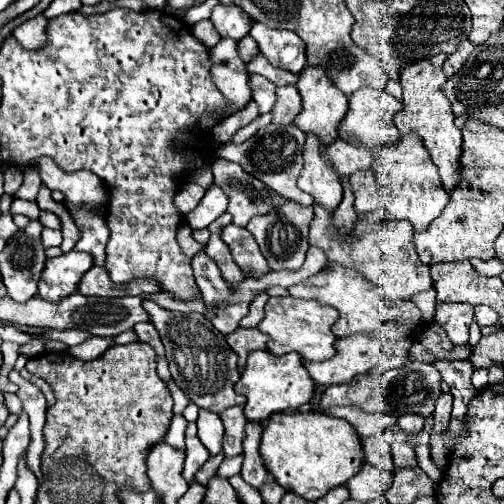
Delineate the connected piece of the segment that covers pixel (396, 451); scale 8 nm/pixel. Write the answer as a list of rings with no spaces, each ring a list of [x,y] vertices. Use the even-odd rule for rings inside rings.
[[[393,442],[391,444],[391,452],[393,452],[393,464],[395,466],[417,466],[415,450],[413,450],[411,444],[407,444],[407,442]]]

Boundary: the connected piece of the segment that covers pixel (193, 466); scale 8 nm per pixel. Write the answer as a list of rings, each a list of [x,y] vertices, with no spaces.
[[[187,424],[187,432],[185,432],[185,442],[187,442],[187,450],[185,450],[185,462],[183,462],[183,478],[185,480],[193,480],[193,474],[203,466],[203,462],[209,458],[209,452],[205,450],[205,446],[201,444],[201,440],[197,438],[197,430],[195,424]]]

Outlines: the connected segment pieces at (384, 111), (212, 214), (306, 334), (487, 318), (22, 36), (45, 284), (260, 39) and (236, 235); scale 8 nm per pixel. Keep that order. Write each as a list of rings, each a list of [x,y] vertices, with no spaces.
[[[363,86],[359,88],[357,92],[353,92],[349,96],[349,112],[347,116],[343,118],[343,122],[339,124],[339,138],[343,140],[353,140],[353,144],[365,144],[367,148],[383,148],[385,144],[393,144],[399,136],[399,130],[393,122],[393,116],[401,110],[401,102],[397,98],[393,98],[391,94],[387,94],[387,90],[375,90],[375,88],[369,88],[369,86]]]
[[[213,184],[205,192],[205,196],[197,204],[197,208],[189,216],[185,216],[185,220],[187,220],[187,224],[191,224],[193,230],[207,228],[217,216],[221,216],[227,210],[227,202],[229,202],[229,198],[225,196],[225,192],[217,184]]]
[[[293,296],[269,298],[265,304],[265,318],[259,322],[259,330],[269,336],[267,350],[275,356],[297,352],[303,360],[327,360],[335,354],[335,336],[331,326],[337,322],[339,312],[333,306],[321,306],[317,300],[301,300]]]
[[[479,304],[479,306],[475,306],[475,322],[479,326],[493,326],[499,322],[499,316],[493,312],[493,308]]]
[[[37,14],[35,18],[17,26],[13,30],[13,36],[25,48],[41,48],[41,44],[45,44],[45,24],[47,24],[47,18],[43,14]]]
[[[67,252],[57,258],[49,258],[45,262],[41,280],[39,280],[39,296],[47,302],[59,302],[65,296],[77,292],[77,284],[81,276],[93,266],[93,260],[85,252]]]
[[[251,20],[249,36],[255,38],[261,54],[273,66],[289,70],[293,74],[299,74],[305,68],[305,64],[307,64],[305,44],[295,32],[291,32],[291,30],[271,30],[265,24]]]
[[[229,224],[221,232],[221,240],[225,240],[225,244],[229,246],[235,264],[241,268],[245,276],[261,278],[269,272],[269,264],[263,260],[257,242],[245,228]]]

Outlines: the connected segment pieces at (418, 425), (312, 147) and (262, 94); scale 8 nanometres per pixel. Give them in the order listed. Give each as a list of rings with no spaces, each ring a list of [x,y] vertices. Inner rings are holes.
[[[405,414],[405,416],[401,416],[399,418],[399,426],[401,428],[405,428],[405,430],[409,430],[409,432],[421,432],[421,428],[423,428],[423,422],[425,422],[425,418],[421,416],[421,414]]]
[[[311,132],[307,134],[303,158],[305,158],[305,168],[301,172],[301,178],[297,180],[299,188],[309,192],[317,204],[333,212],[343,198],[341,178],[337,178],[333,164],[329,164],[327,156],[323,154],[321,140]]]
[[[251,74],[249,86],[251,86],[253,100],[255,100],[257,106],[259,106],[259,114],[271,112],[271,108],[273,108],[275,102],[277,102],[277,86],[275,86],[273,82],[265,80],[265,78],[259,76],[259,74]]]

